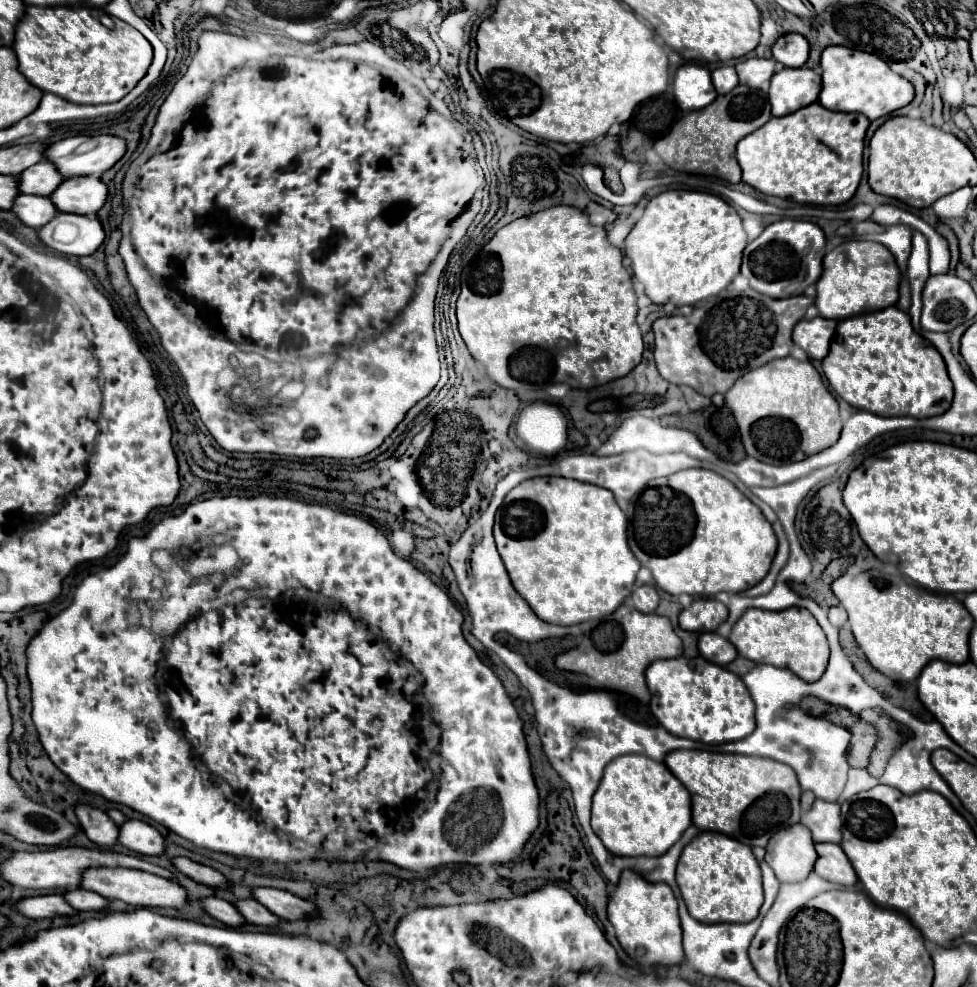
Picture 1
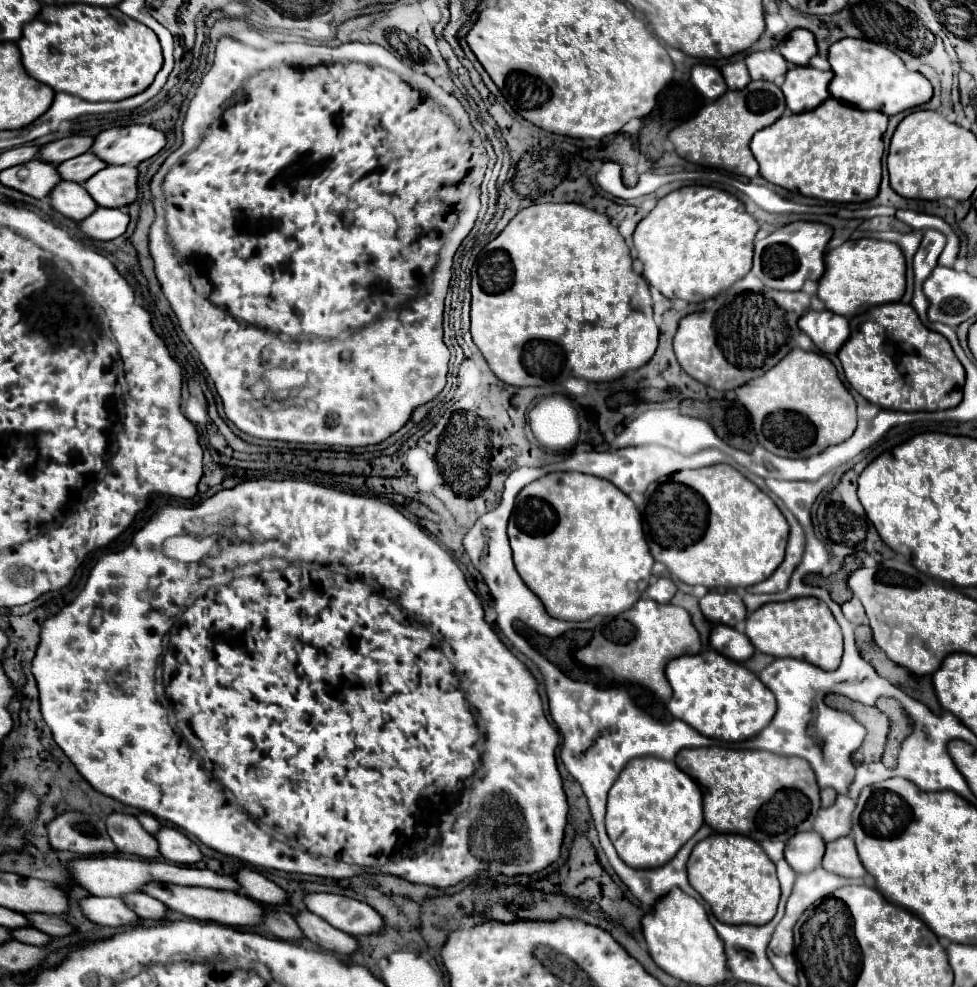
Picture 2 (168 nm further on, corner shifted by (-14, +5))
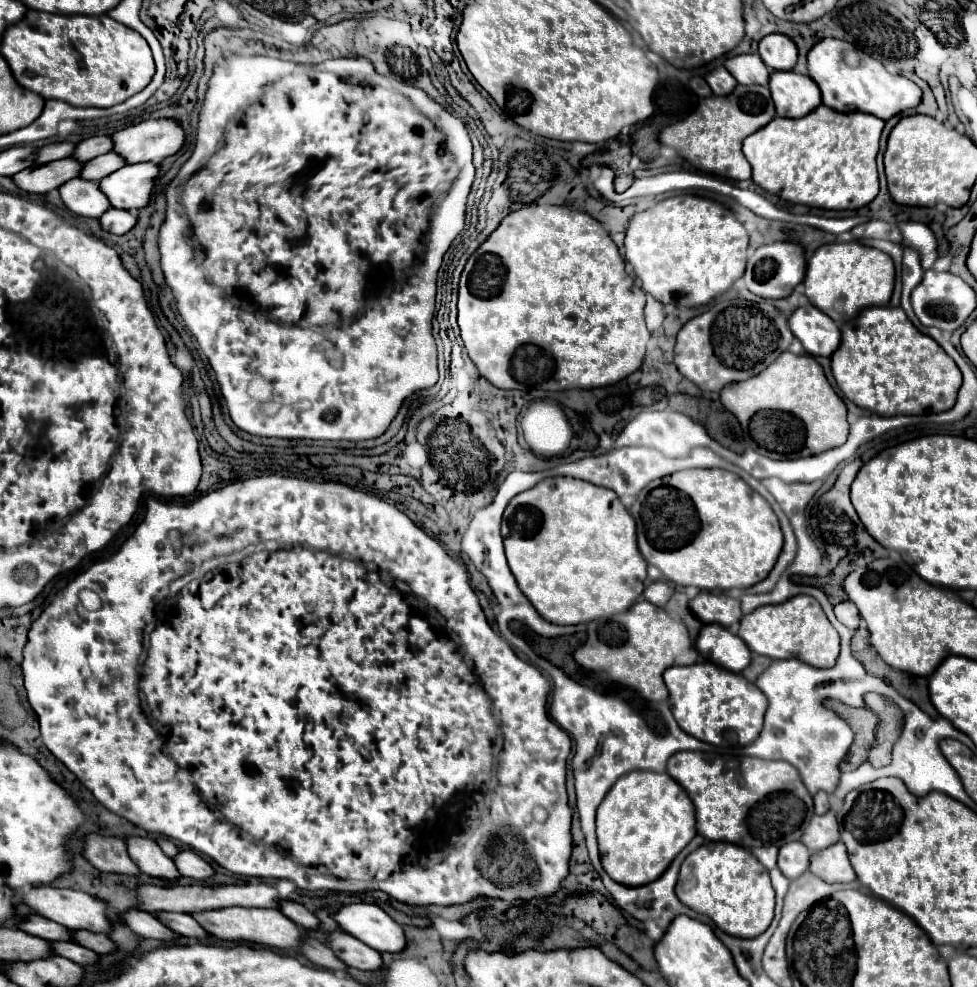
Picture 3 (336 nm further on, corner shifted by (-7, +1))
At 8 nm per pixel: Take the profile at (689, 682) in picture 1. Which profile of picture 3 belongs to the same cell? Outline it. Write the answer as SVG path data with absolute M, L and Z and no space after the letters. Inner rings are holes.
M699 662L693 666L671 666L663 678L669 688L671 712L687 734L713 746L747 746L757 740L763 728L767 698L741 674L727 672L711 662Z

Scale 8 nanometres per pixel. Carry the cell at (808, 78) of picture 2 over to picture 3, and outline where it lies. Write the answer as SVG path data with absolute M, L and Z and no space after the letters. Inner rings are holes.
M773 72L769 78L769 88L777 116L781 118L807 116L807 112L821 104L817 84L797 72Z

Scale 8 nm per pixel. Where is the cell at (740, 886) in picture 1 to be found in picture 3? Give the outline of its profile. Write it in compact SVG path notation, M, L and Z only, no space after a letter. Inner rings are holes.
M705 842L691 852L681 864L677 896L691 910L711 918L719 930L737 938L755 938L763 934L773 920L775 892L769 872L749 850L737 844Z

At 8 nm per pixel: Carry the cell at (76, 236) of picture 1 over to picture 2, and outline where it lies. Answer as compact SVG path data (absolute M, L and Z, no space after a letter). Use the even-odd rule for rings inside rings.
M96 208L86 220L78 222L78 228L84 236L98 240L98 242L108 242L126 232L130 218L122 210L114 208Z

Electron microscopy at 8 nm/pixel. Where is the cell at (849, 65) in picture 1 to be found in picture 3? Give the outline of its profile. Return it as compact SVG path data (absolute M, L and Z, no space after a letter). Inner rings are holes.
M825 38L817 42L807 54L807 70L809 78L813 78L821 90L821 102L839 112L859 110L879 116L881 120L889 120L891 116L915 108L921 102L921 90L915 82L897 74L889 74L879 60L871 58L845 40Z

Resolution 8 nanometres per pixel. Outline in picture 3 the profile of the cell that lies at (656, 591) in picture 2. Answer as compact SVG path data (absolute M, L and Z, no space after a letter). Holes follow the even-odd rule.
M651 582L643 592L645 600L649 600L657 606L665 606L669 602L671 594L673 594L673 588L667 582Z

